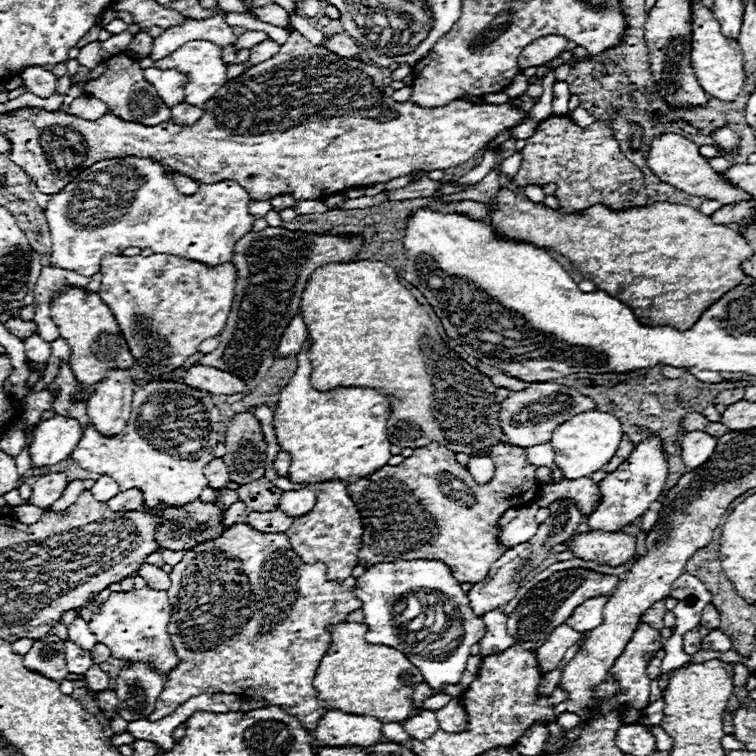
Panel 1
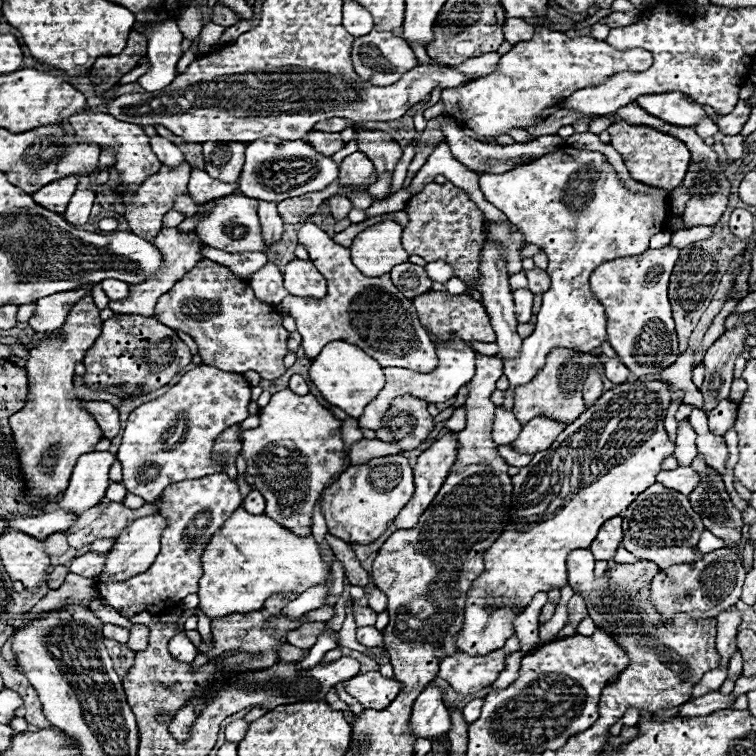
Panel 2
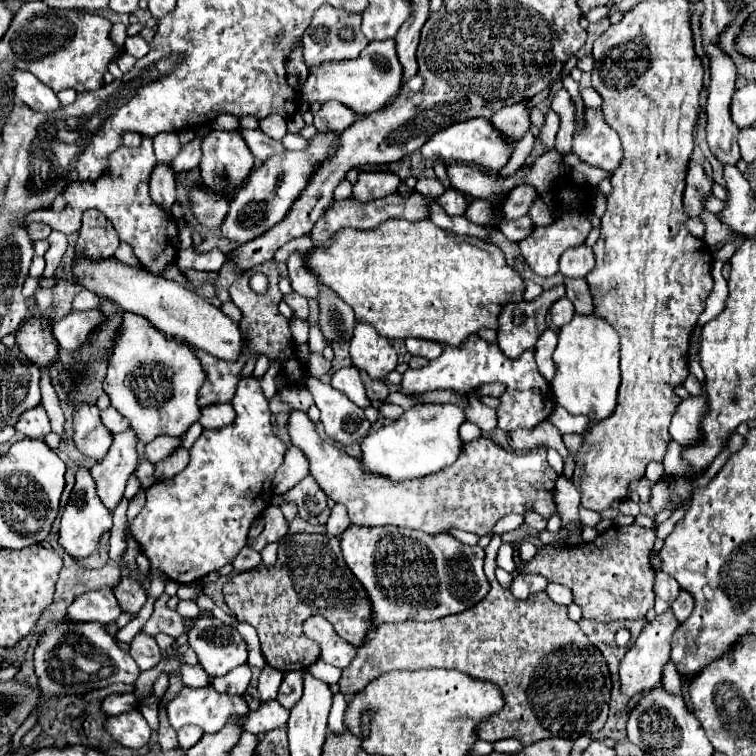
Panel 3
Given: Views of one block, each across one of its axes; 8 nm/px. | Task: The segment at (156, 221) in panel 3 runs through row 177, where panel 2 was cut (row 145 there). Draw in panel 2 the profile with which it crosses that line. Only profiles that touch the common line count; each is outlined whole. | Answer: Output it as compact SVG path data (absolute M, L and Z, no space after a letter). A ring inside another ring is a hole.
M90 110L72 114L68 118L68 122L74 128L74 134L76 134L78 140L92 140L92 142L100 144L100 148L110 148L116 154L116 160L118 160L116 170L120 174L120 184L124 184L128 188L138 188L148 176L156 174L160 170L160 166L162 166L158 162L156 154L152 152L148 136L144 134L142 126L120 122L120 120L116 120L116 118L108 116L108 114L90 112Z

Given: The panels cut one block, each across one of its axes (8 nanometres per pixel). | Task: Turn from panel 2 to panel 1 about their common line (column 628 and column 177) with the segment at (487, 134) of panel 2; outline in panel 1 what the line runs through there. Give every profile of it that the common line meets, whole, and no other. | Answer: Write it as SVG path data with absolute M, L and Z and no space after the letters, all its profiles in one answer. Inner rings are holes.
M192 40L186 42L182 48L174 50L170 56L158 60L158 68L170 68L170 70L178 70L182 74L188 76L188 94L184 96L186 104L194 104L194 106L204 106L210 98L214 98L214 94L218 92L218 88L222 84L226 84L226 66L222 62L222 50L216 48L216 44L210 44L206 40Z

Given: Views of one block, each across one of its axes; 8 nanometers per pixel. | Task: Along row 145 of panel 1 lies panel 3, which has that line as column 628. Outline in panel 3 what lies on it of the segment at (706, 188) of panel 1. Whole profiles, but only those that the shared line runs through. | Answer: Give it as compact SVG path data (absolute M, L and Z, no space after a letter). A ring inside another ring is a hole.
M666 610L664 614L658 614L652 622L648 622L640 636L636 638L634 646L628 650L628 654L620 662L620 682L622 682L622 694L634 696L642 690L654 688L662 680L662 668L670 660L670 638L674 630L680 626L676 618L672 618L672 610Z

